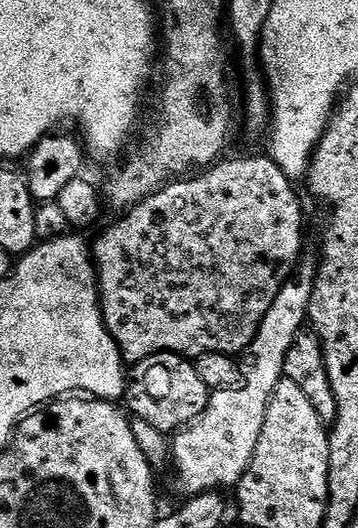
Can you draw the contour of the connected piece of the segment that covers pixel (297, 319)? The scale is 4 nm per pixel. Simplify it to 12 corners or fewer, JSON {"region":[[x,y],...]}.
{"region":[[296,265],[242,358],[174,434],[183,495],[238,486],[309,321],[319,266]]}

